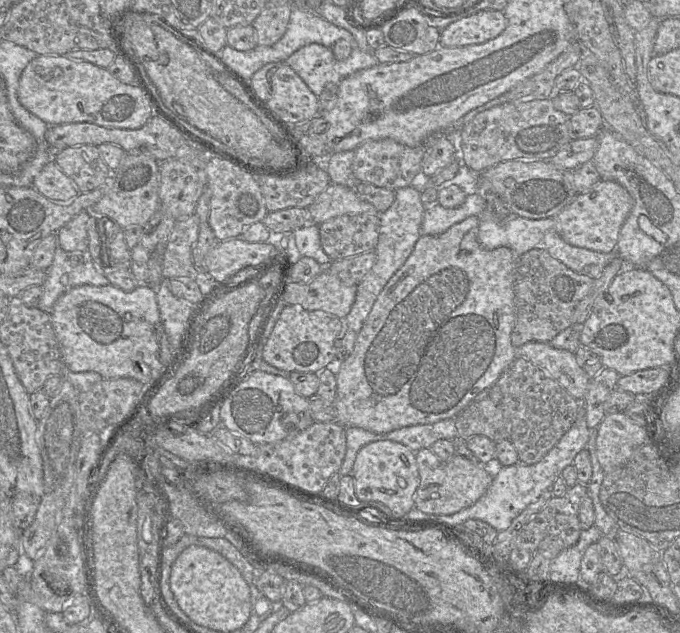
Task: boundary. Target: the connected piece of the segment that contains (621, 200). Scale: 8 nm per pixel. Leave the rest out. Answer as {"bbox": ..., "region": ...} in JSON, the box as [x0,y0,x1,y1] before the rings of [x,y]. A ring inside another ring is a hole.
{"bbox":[549,181,634,253],"region":[[[600,181],[597,184],[595,184],[594,186],[592,186],[587,192],[578,194],[575,197],[575,199],[569,205],[567,205],[560,213],[558,213],[556,216],[549,217],[549,218],[555,219],[557,233],[568,244],[575,246],[575,247],[586,248],[586,249],[601,252],[601,253],[610,253],[610,252],[615,252],[615,250],[616,250],[616,244],[618,241],[620,229],[621,229],[623,223],[625,222],[626,218],[628,217],[630,211],[632,210],[633,205],[634,205],[633,198],[631,197],[631,195],[628,193],[628,191],[623,186],[621,186],[620,184],[618,184],[617,182],[614,182],[614,181]]]}

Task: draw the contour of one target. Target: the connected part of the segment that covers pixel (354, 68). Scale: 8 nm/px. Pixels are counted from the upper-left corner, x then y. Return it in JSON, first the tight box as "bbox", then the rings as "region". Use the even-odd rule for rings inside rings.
{"bbox":[285,37,378,96],"region":[[[354,37],[356,48],[343,61],[337,60],[331,48],[311,43],[294,52],[285,62],[306,83],[309,89],[319,96],[327,84],[340,84],[351,74],[378,64],[373,51],[361,50]]]}

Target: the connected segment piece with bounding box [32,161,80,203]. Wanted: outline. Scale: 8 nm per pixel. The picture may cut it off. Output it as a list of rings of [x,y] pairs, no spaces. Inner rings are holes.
[[[54,161],[48,162],[34,178],[32,187],[54,202],[69,202],[80,192]]]

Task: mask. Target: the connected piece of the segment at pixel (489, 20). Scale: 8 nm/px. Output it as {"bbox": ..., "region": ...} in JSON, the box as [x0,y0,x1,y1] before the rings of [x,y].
{"bbox":[439,10,507,46],"region":[[[483,10],[450,23],[440,32],[439,46],[481,44],[500,35],[507,27],[503,11]]]}

